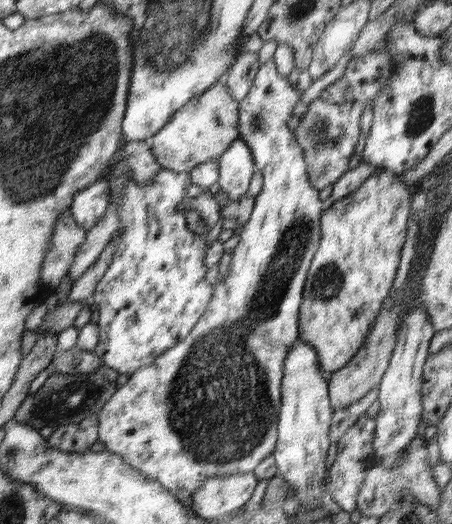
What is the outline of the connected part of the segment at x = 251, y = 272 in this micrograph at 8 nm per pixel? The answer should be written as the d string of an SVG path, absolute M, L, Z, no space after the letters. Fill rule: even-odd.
M271 57L259 66L255 74L254 81L248 94L239 102L238 112L238 132L240 138L252 151L255 171L262 173L263 185L261 191L255 196L253 211L249 219L240 229L240 240L232 252L229 265L229 273L213 290L213 295L208 302L208 308L194 328L188 333L186 339L175 344L173 348L160 354L149 366L136 370L124 386L120 386L106 402L106 405L98 414L97 441L102 442L108 452L114 452L124 457L124 463L128 463L135 470L140 470L147 478L158 482L163 489L168 490L174 496L178 490L188 490L190 494L198 489L208 478L226 477L239 473L250 473L266 458L273 454L276 442L278 442L277 423L281 410L281 381L283 362L291 348L291 344L296 342L298 336L299 308L302 302L303 290L307 272L309 271L312 259L320 244L320 218L322 216L322 200L318 195L319 190L310 185L308 181L308 165L305 161L305 152L298 145L295 132L288 127L288 120L292 118L292 110L300 101L303 91L292 86L286 76L278 73L278 68Z

